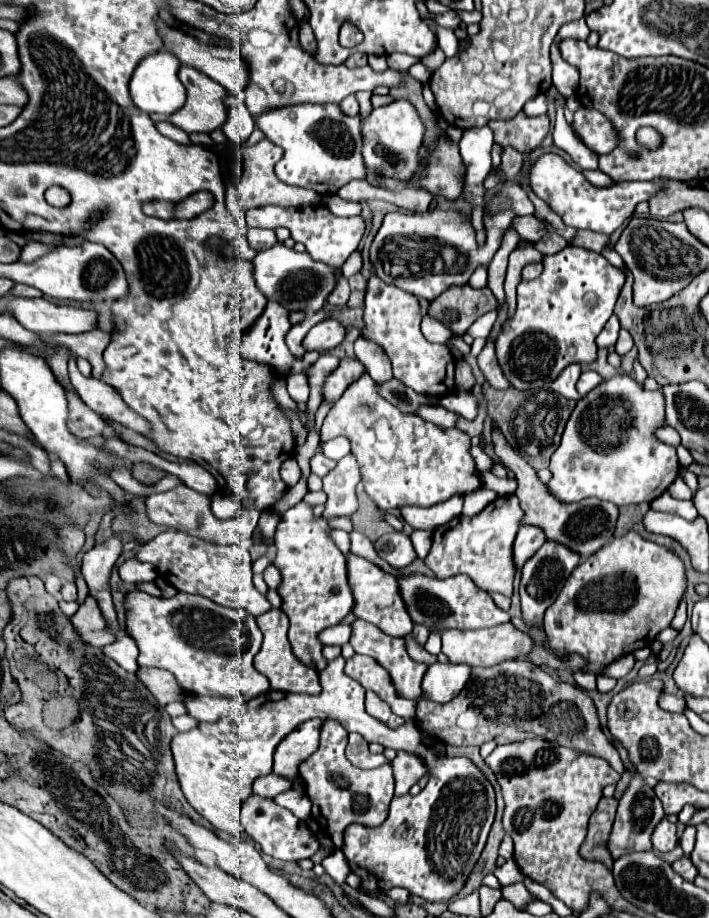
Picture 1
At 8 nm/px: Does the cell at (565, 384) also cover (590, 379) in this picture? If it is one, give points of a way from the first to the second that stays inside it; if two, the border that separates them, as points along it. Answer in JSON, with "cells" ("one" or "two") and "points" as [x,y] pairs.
{"cells":"two","points":[[582,397],[579,394],[579,392],[577,392],[576,385],[584,369]]}

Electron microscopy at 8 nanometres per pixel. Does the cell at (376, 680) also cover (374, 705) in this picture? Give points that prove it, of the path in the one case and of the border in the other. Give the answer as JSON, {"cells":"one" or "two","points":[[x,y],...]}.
{"cells":"two","points":[[366,691],[371,690],[375,692],[381,700],[384,700],[391,707],[391,710],[397,716],[404,718],[404,721]]}

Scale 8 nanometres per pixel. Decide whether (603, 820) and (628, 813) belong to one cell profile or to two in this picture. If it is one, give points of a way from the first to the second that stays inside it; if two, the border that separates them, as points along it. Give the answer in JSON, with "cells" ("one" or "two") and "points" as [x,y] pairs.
{"cells":"two","points":[[614,859],[613,855],[611,854],[611,851],[608,849],[608,843],[610,840],[612,827],[616,818],[616,811],[618,810],[618,801]]}

